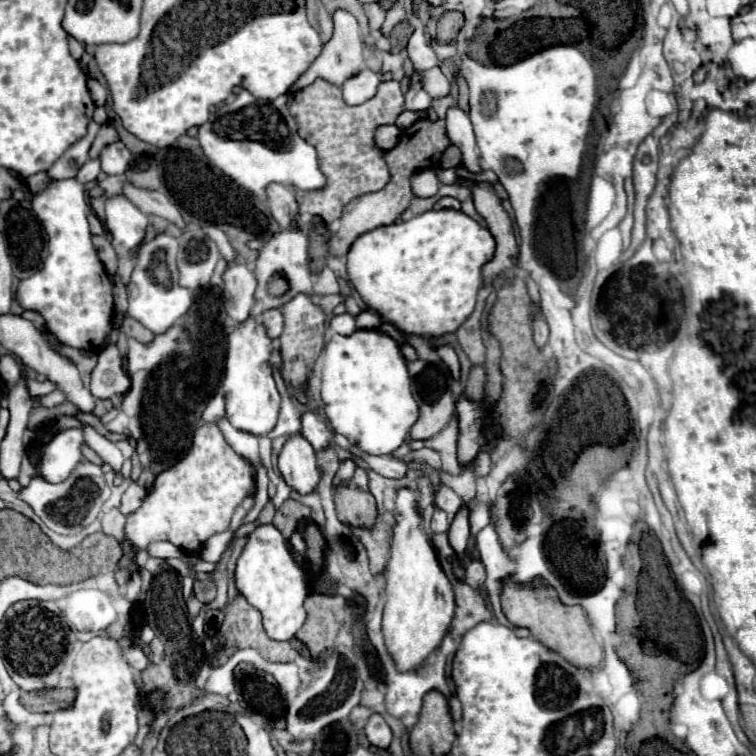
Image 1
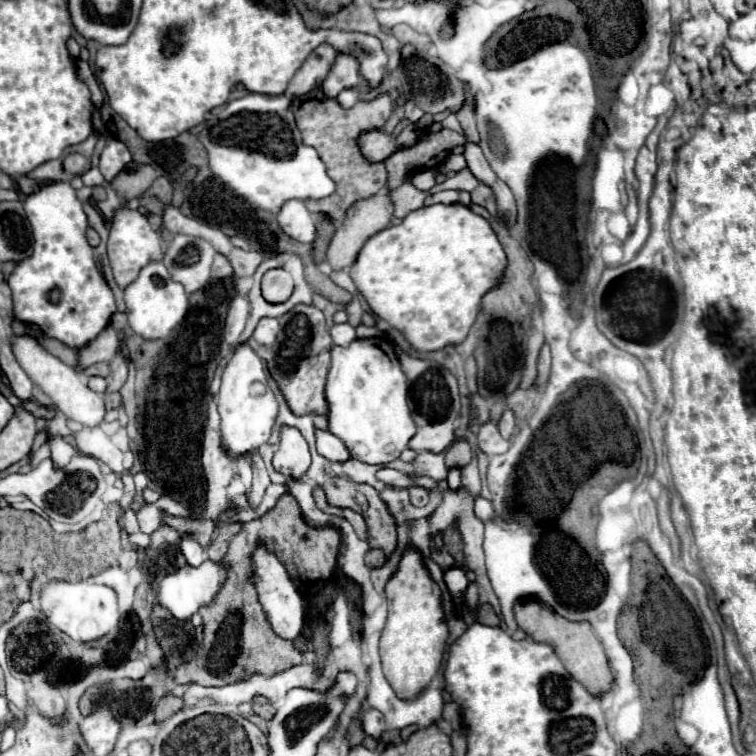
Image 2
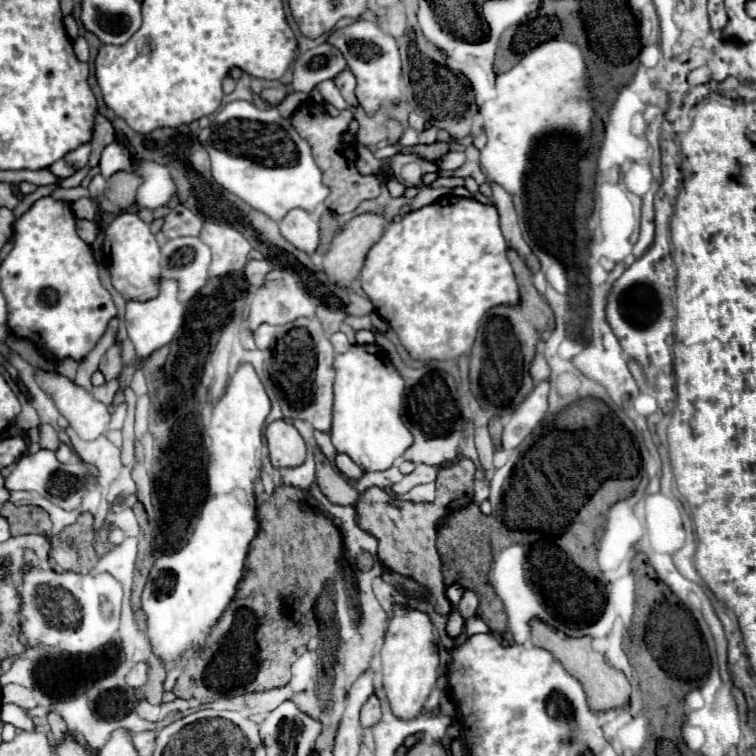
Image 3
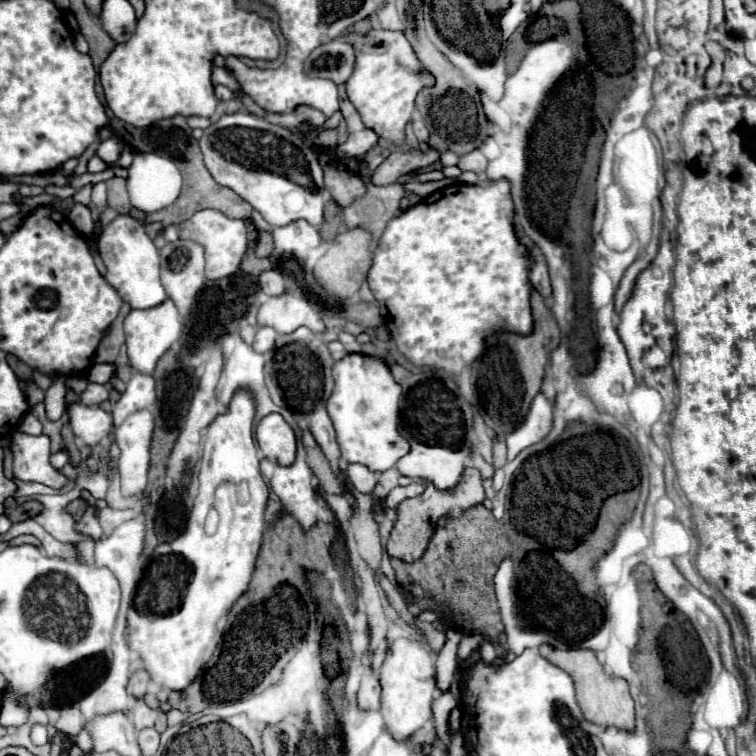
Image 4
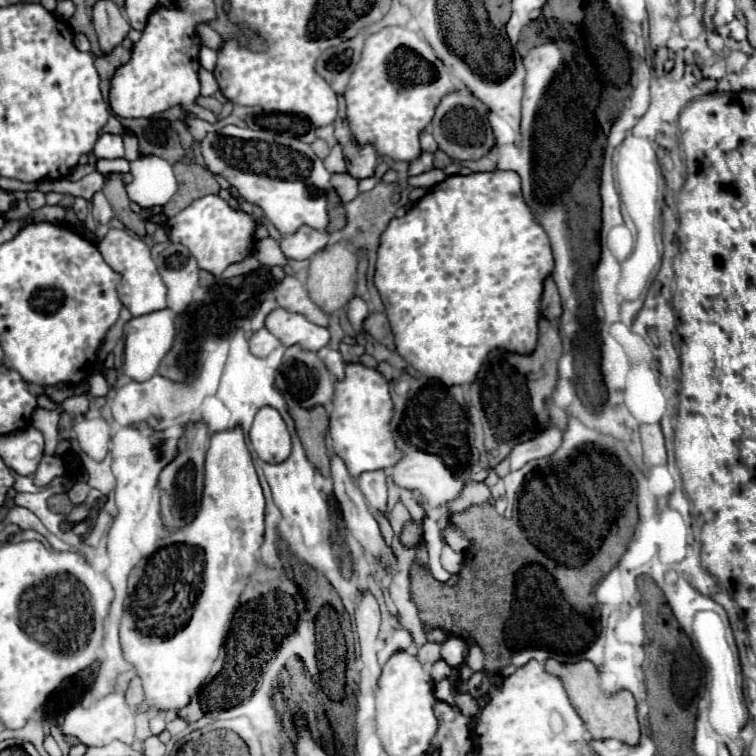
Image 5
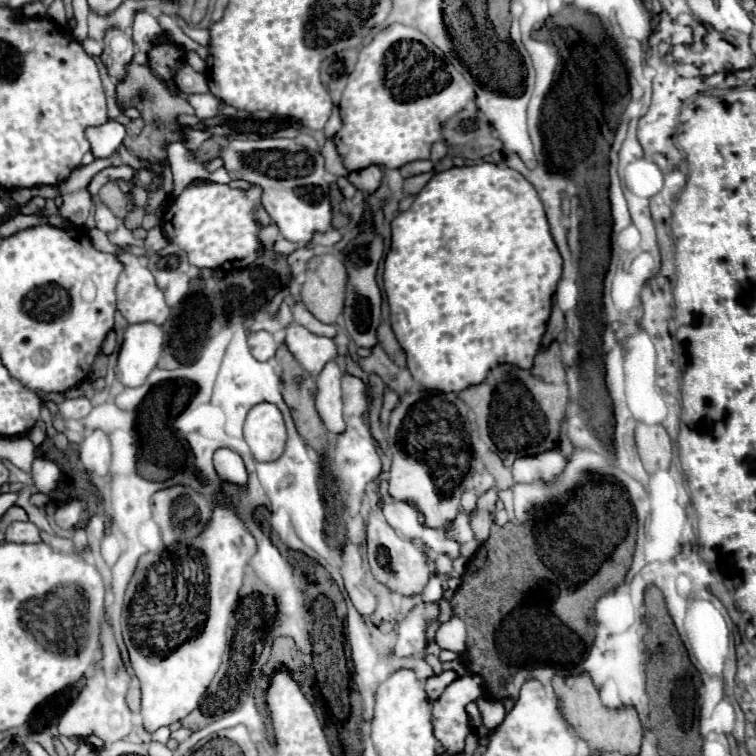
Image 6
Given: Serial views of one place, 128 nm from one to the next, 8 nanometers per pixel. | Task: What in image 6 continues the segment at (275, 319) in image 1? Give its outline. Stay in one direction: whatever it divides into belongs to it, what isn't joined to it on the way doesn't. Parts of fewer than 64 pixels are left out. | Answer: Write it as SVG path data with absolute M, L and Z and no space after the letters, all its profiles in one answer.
M250 332L248 334L248 346L250 346L250 352L256 360L268 360L276 354L278 350L278 344L274 342L274 336L270 332Z

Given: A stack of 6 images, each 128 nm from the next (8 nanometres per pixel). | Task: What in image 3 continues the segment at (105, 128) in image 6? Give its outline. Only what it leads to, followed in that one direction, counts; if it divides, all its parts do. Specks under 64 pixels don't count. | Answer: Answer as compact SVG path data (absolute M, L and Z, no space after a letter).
M112 142L104 148L100 158L100 172L104 178L116 174L118 170L132 170L132 156L122 142Z

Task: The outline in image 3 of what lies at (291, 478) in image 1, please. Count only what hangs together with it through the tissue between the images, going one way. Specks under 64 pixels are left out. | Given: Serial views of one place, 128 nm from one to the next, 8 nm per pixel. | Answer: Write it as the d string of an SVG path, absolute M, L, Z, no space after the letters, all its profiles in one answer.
M284 420L268 424L266 440L274 468L296 468L306 462L306 444L292 424Z

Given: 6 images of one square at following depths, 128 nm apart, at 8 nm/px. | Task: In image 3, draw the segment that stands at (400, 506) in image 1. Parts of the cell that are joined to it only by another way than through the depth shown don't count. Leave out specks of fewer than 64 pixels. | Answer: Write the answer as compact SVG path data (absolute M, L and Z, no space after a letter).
M396 604L392 608L386 640L382 646L382 676L384 690L392 712L400 718L412 718L422 712L422 706L440 676L440 654L434 624L426 612Z

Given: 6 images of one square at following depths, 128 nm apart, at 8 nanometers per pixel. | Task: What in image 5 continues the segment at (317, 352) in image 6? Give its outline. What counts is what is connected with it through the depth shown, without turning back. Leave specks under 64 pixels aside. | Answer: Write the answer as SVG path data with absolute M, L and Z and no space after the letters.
M274 308L266 316L266 328L284 344L304 344L308 350L320 350L328 344L330 332L324 326L310 322L304 314L290 312L286 308Z

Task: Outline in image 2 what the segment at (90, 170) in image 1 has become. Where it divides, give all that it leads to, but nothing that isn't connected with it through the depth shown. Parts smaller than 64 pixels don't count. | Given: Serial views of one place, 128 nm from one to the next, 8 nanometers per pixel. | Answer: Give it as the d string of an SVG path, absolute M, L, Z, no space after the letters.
M90 168L86 174L82 174L82 182L84 186L100 186L104 184L104 176L100 174L98 168Z

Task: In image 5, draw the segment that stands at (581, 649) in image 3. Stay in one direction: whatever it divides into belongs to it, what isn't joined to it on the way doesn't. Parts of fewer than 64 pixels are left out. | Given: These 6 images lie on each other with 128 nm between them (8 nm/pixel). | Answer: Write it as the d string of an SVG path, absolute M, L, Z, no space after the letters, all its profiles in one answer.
M554 658L546 660L546 670L554 676L560 676L564 680L564 688L572 700L572 706L584 720L586 728L592 732L594 738L616 738L626 744L638 744L640 740L640 728L636 720L636 704L628 690L618 690L616 694L606 694L600 688L600 674L598 668L590 660L580 660L574 664L562 664Z

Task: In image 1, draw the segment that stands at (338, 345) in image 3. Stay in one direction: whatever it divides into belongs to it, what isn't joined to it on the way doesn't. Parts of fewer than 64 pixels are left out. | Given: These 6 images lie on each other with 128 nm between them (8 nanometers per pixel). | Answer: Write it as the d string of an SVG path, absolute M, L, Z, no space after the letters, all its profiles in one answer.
M348 312L338 314L338 316L334 316L334 318L330 320L330 328L332 328L332 332L338 332L338 334L348 336L348 334L352 334L352 332L356 330L354 316L352 316L352 314L348 314Z

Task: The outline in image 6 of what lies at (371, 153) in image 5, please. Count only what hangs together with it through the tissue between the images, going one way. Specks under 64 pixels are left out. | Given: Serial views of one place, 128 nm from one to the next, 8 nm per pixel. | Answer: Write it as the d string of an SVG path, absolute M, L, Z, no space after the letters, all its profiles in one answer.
M372 164L372 166L368 166L368 168L350 172L350 174L348 174L348 180L350 180L358 190L374 192L374 190L380 186L380 182L382 182L382 170Z

